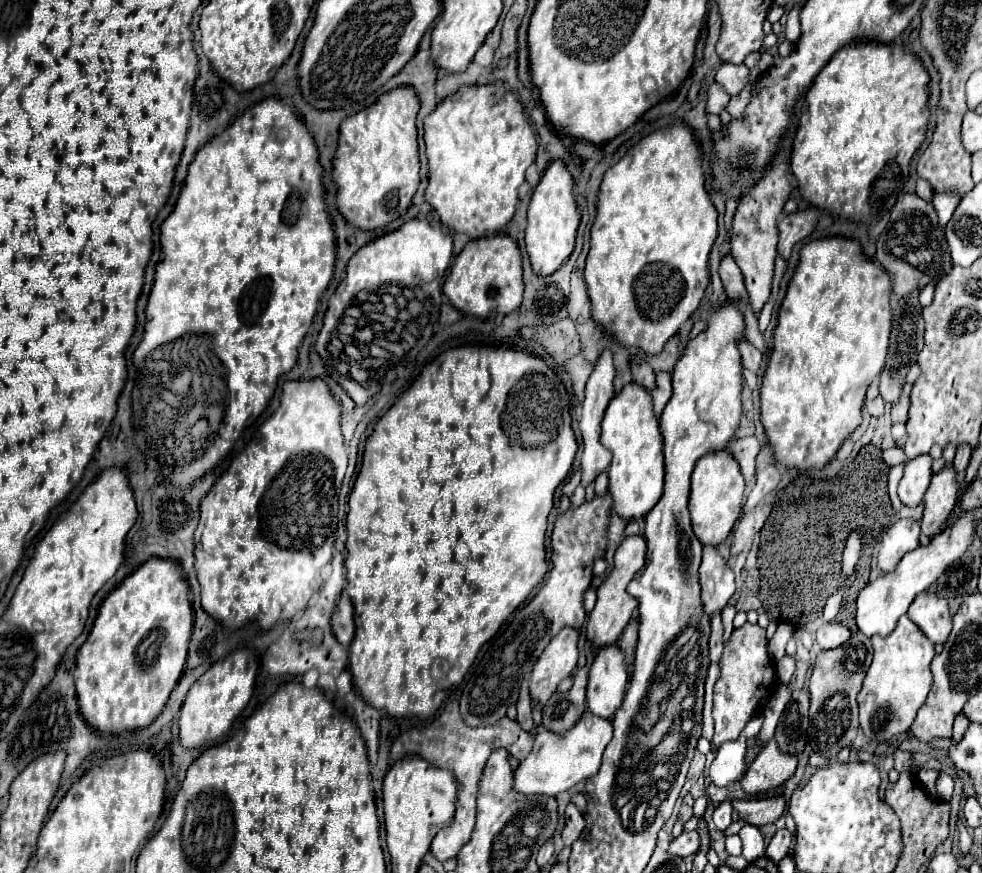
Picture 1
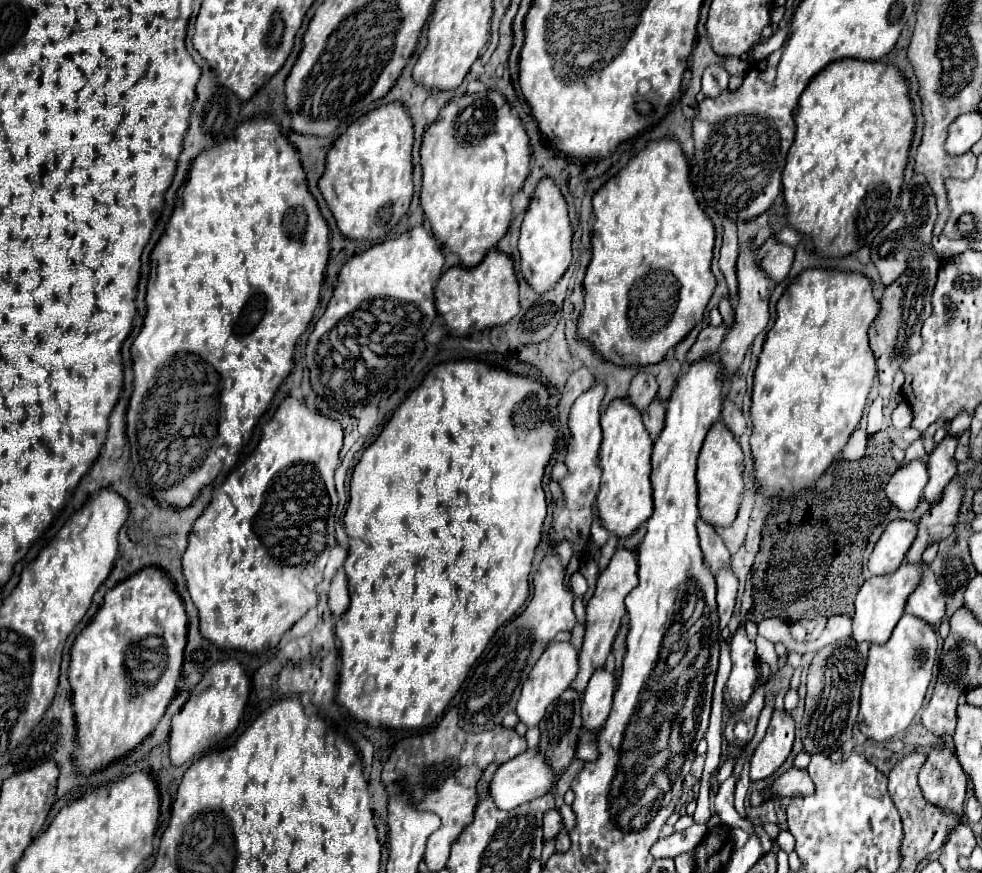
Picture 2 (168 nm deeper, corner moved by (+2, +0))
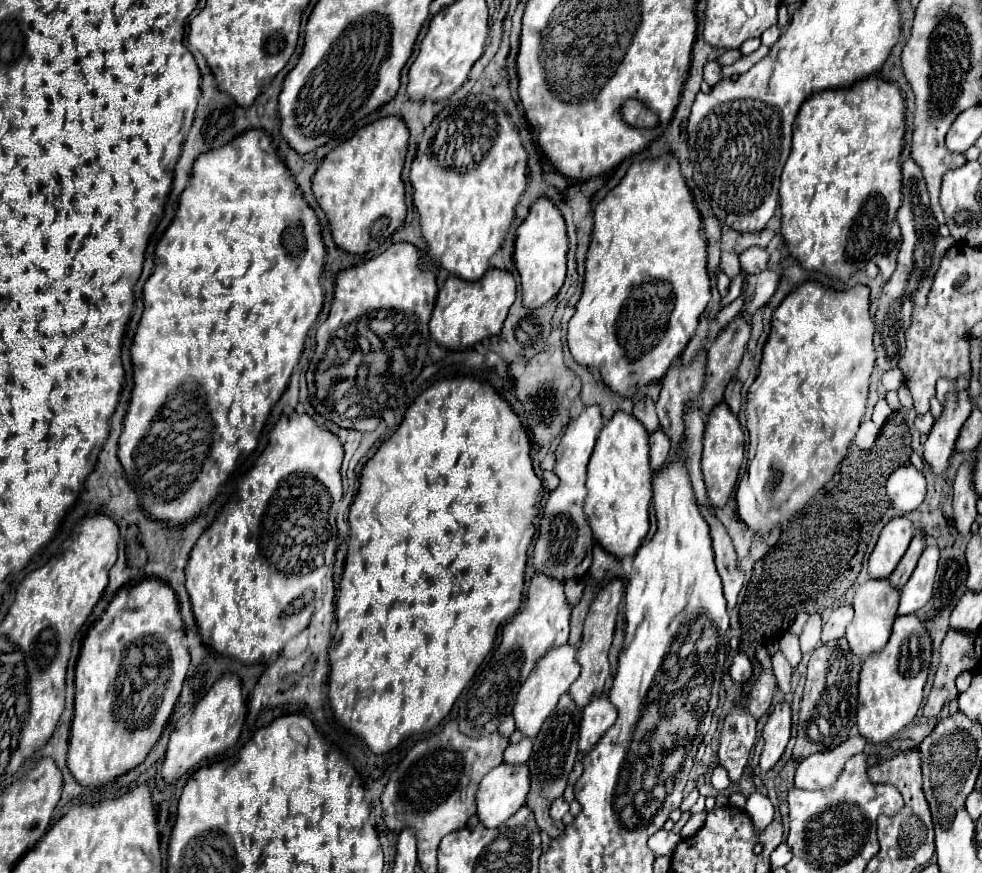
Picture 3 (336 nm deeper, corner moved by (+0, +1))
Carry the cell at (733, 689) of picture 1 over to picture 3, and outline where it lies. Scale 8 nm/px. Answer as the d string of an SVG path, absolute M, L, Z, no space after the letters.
M739 653L739 655L735 655L735 659L733 659L733 665L731 665L729 673L731 673L731 677L733 677L733 681L735 681L735 683L739 683L739 685L747 683L747 681L751 679L751 675L753 675L749 657L747 657L745 653Z

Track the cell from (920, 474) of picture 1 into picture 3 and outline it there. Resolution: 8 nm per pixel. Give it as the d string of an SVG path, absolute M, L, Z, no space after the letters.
M913 465L899 467L887 479L887 495L901 513L915 511L925 499L925 475Z

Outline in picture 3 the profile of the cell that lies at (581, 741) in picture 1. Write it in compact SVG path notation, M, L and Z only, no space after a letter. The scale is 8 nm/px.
M507 765L491 769L477 789L477 817L485 827L499 827L519 807L529 793L527 765Z

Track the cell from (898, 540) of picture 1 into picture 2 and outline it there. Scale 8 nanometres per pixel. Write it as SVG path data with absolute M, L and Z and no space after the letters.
M893 520L887 524L881 534L875 550L869 556L867 568L871 574L891 574L905 560L907 550L911 548L917 536L917 524L909 520Z

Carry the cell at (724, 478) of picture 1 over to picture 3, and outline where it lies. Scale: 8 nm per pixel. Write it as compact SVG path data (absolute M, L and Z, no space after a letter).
M719 403L711 413L705 423L705 433L703 433L703 459L701 459L701 469L705 477L705 487L707 487L707 497L713 507L723 507L727 499L733 493L733 487L737 483L741 463L743 463L743 453L745 453L745 435L741 429L741 423L737 415L729 411L725 403Z

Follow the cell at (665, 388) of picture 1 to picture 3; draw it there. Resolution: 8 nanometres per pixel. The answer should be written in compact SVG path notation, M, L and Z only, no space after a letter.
M657 429L651 439L649 439L649 445L651 445L651 451L649 451L649 457L651 457L651 469L653 471L659 471L663 467L663 463L669 459L669 451L671 451L671 441L669 437Z

